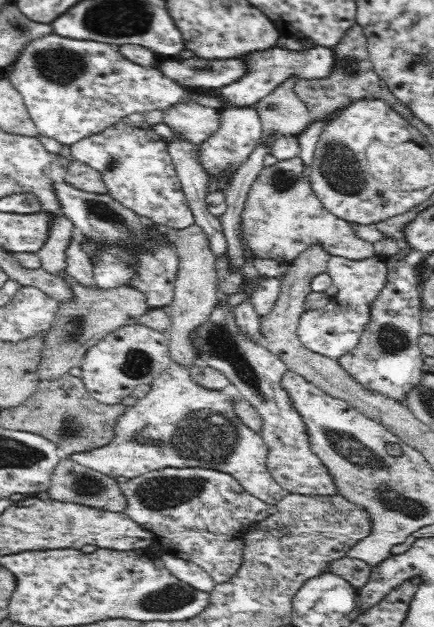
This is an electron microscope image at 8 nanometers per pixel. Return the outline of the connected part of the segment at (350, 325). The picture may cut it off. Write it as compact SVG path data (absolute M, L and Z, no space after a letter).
M326 304L321 308L306 310L301 314L297 325L297 334L302 344L317 354L338 359L345 356L352 348L357 346L361 338L363 329L370 322L371 304L355 304L347 308L347 306L339 306L339 304Z

